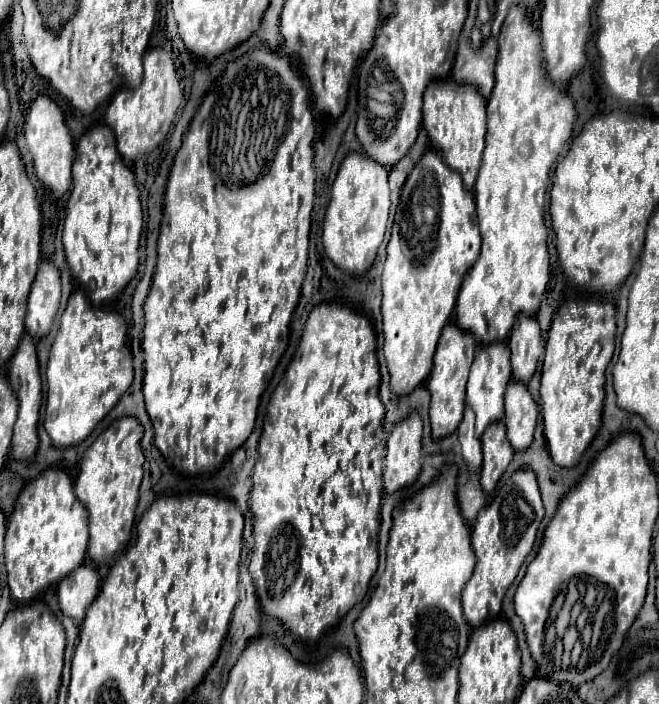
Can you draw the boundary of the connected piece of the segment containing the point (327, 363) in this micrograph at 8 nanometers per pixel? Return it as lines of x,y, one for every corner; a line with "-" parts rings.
330,304
316,306
308,316
300,346
286,374
272,392
268,404
268,416
258,442
258,460
252,474
254,484
248,500
250,510
254,514
254,548
248,558
248,568
256,586
260,606
264,614
280,620
300,642
316,642
324,632
334,628
356,602
362,602
362,598
368,592
370,578
378,568
378,526
380,526
380,502
384,488
382,472
384,472
384,444
386,444
384,426
382,426
386,410
378,396
378,386
380,386
380,372
376,358
376,334
372,322
364,314
354,312
348,306
330,306

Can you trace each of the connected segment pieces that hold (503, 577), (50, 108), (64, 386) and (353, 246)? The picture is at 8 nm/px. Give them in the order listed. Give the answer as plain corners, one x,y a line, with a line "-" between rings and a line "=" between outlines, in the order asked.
530,470
514,472
506,480
502,490
496,494
492,504
480,510
472,530
472,548
476,554
476,566
472,578
468,580
462,592
464,616
470,622
470,626
478,628
478,624
484,624
500,616
502,598
510,584
516,580
518,570
524,564
526,556
534,548
536,532
542,518
544,506
538,492
538,482
536,474
=
38,96
32,102
30,114
24,124
24,136
26,136
26,146
32,154
34,160
34,170
36,176
46,188
52,190
52,198
60,200
72,186
72,160
74,160
74,142
70,136
70,130
64,124
64,114
62,110
48,98
48,96
=
76,290
70,300
68,308
62,314
60,320
60,332
56,334
56,340
50,350
48,360
48,396
46,396
46,418
44,428
52,438
52,444
58,448
76,446
82,440
86,440
96,424
118,404
120,396
130,388
132,384
132,354
126,346
126,322
124,318
108,308
96,308
88,302
82,290
=
358,152
348,154
340,164
336,182
332,186
332,198
326,210
322,232
326,254
346,274
360,276
370,270
386,232
388,208
390,208
388,170
364,154

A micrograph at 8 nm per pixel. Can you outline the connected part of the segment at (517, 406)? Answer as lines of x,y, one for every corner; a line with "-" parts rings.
512,380
506,390
506,434
516,452
528,450
534,440
538,422
538,406
532,400
528,388
518,380

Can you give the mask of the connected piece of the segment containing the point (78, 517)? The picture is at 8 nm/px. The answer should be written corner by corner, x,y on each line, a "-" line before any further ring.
50,468
24,486
6,526
6,568
10,594
16,602
30,602
42,590
58,584
84,562
88,518
74,496
74,484
64,470

